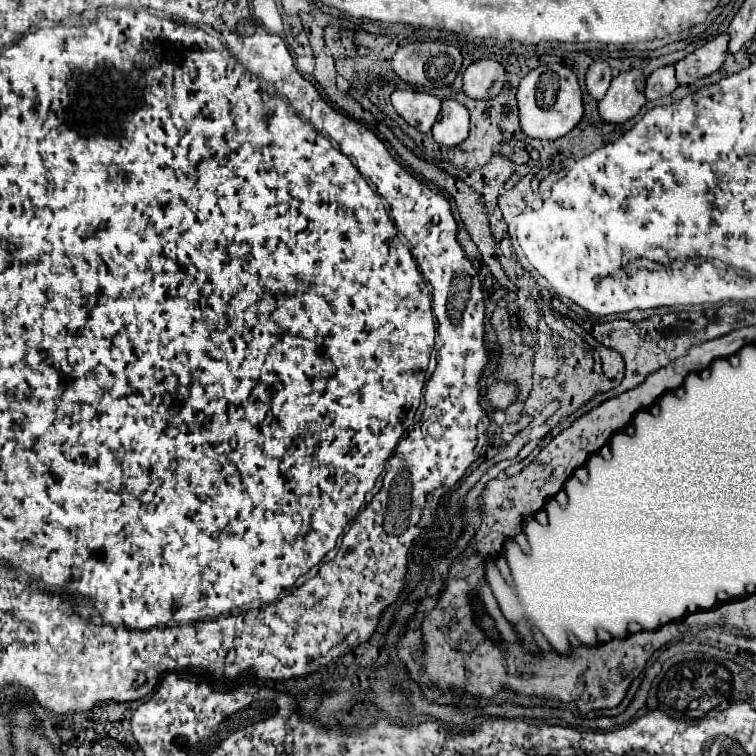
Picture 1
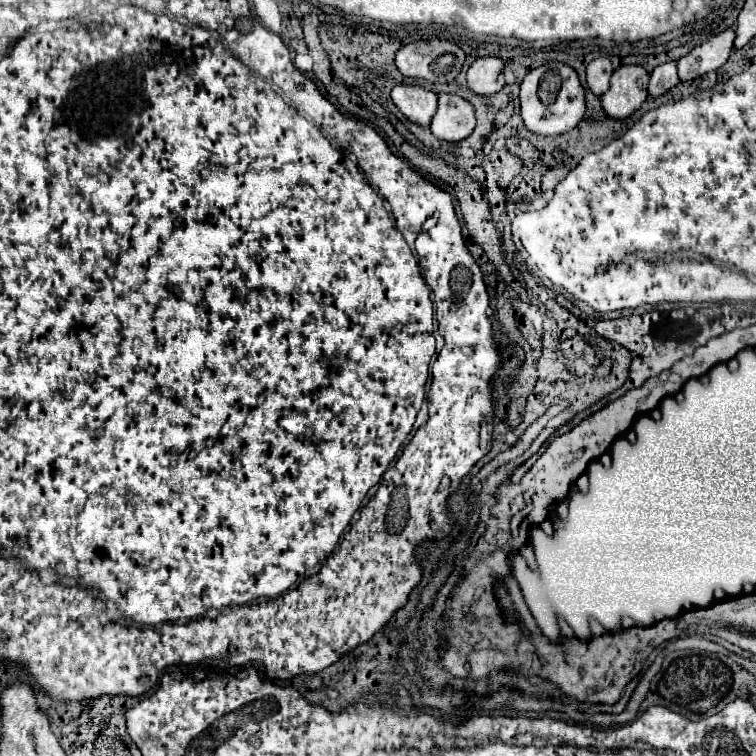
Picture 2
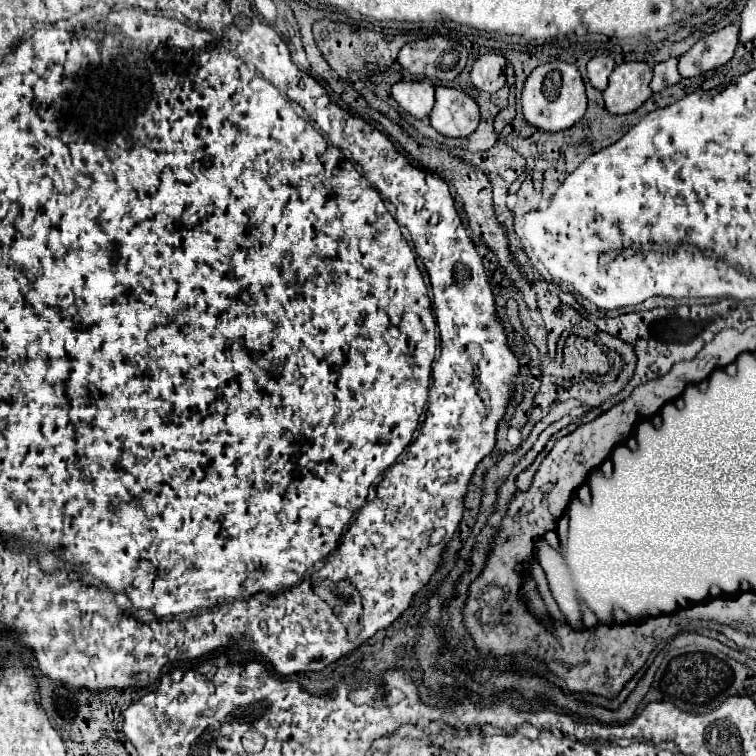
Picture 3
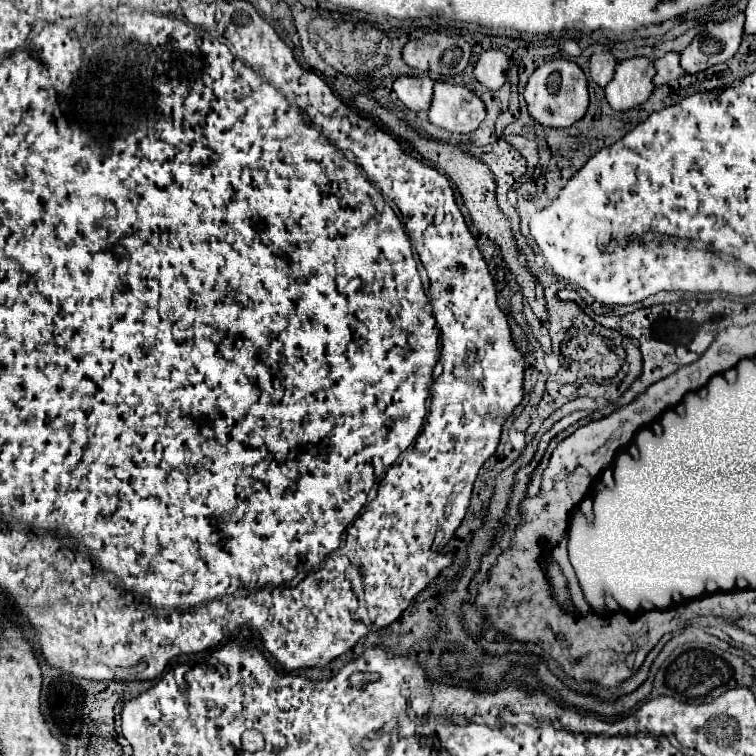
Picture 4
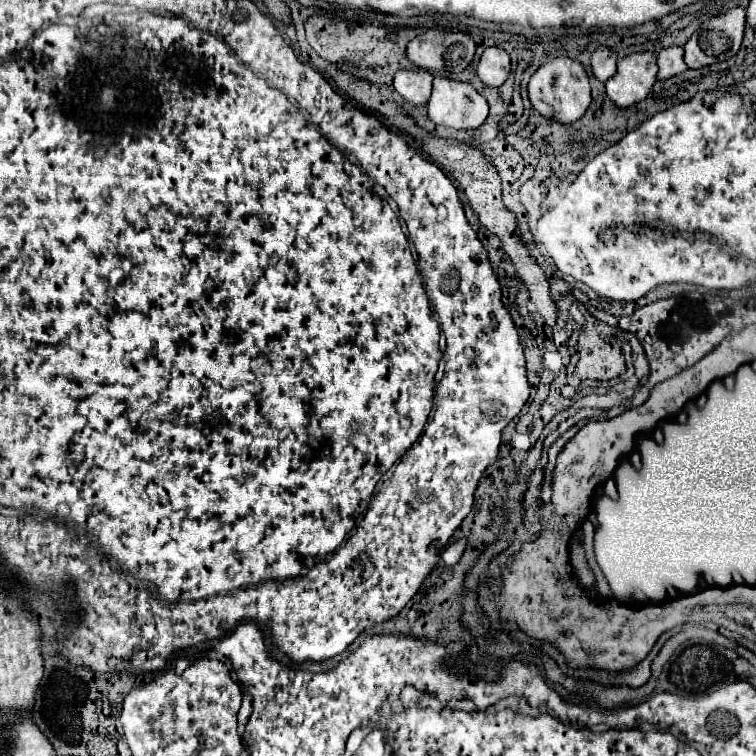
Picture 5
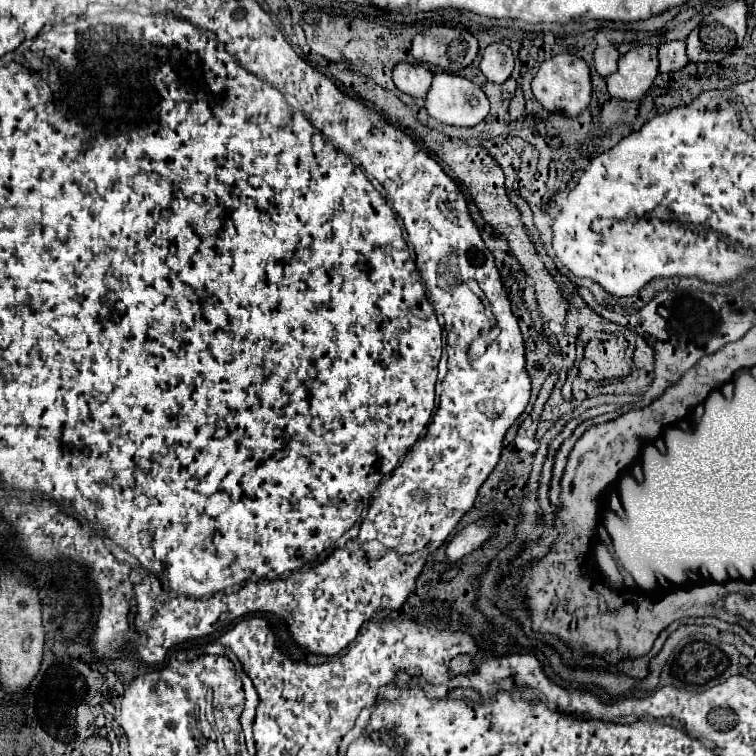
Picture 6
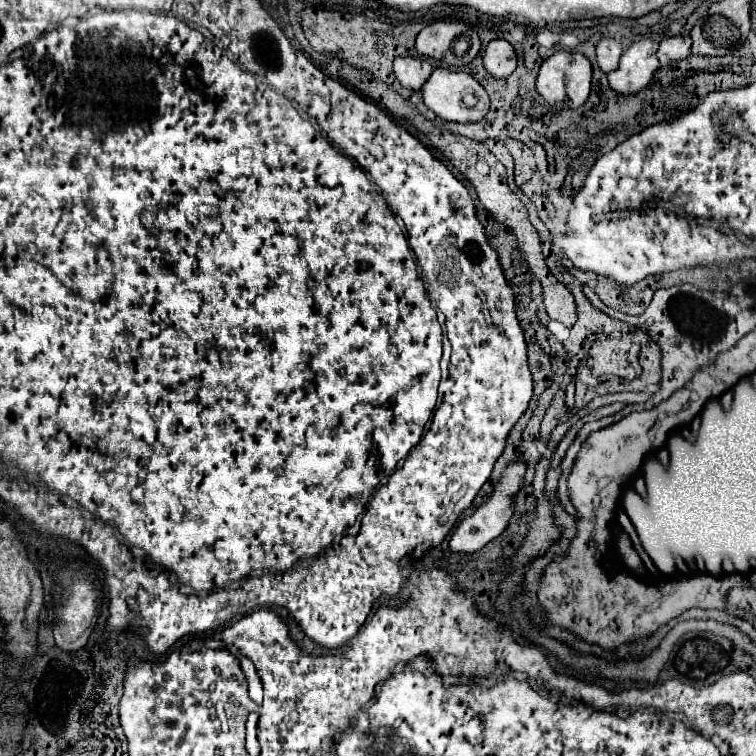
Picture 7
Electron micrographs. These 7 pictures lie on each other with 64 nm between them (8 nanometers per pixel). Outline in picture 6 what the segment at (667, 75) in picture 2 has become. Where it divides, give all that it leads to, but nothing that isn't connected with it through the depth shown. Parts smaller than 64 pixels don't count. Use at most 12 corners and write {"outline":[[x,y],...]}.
{"outline":[[676,40],[660,46],[660,72],[686,66],[686,44]]}

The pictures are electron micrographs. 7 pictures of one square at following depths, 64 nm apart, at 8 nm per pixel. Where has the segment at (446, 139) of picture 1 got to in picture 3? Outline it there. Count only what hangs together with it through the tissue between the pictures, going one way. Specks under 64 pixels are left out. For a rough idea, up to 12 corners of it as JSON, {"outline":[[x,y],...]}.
{"outline":[[436,88],[430,124],[448,138],[470,136],[478,104],[462,90]]}

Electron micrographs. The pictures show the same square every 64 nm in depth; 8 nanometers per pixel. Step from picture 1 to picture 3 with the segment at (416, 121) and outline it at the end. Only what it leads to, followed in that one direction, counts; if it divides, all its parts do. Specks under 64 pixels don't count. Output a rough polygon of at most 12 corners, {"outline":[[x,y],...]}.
{"outline":[[398,82],[392,98],[416,120],[426,120],[434,108],[434,86]]}

